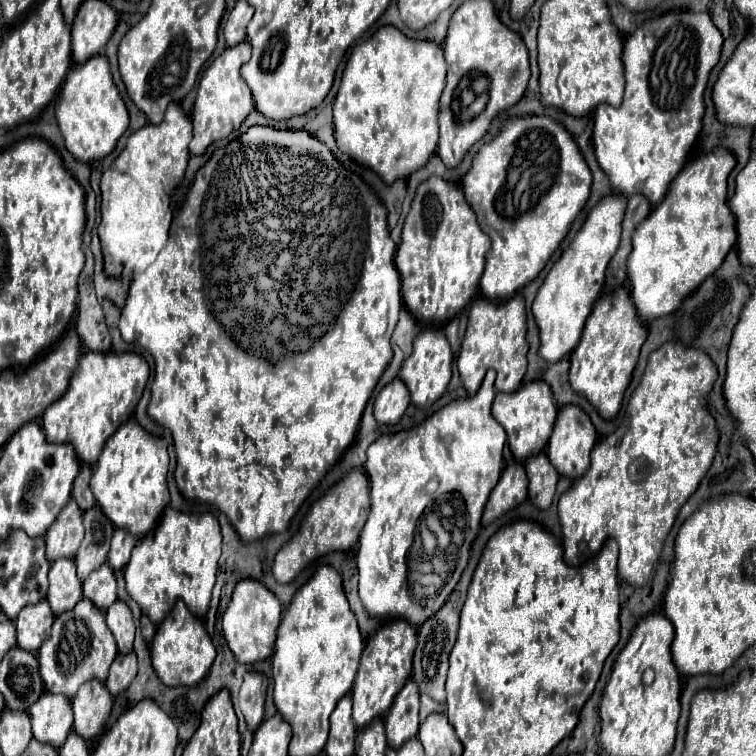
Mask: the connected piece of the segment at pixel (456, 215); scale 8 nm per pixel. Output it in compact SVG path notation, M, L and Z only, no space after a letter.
M439 176L425 180L411 204L395 254L405 308L421 322L445 324L453 320L479 288L487 248L489 238L479 228L463 190Z

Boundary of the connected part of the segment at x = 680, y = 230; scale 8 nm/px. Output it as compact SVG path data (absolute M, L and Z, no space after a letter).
M721 146L689 160L671 182L665 200L635 228L631 260L627 260L627 278L641 320L651 322L675 312L683 298L723 264L737 240L735 218L727 206L727 178L733 168L733 154Z

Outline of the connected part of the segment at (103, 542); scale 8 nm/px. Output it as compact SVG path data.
M93 506L83 512L83 526L85 526L85 538L75 556L77 576L81 580L85 580L95 568L107 562L109 544L115 530L111 520L107 520L107 516L101 512L99 506Z

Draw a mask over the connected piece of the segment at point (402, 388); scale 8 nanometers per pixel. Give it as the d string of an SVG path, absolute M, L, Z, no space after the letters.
M395 378L379 392L373 406L373 414L379 424L397 424L403 418L407 406L409 406L409 390L399 378Z

